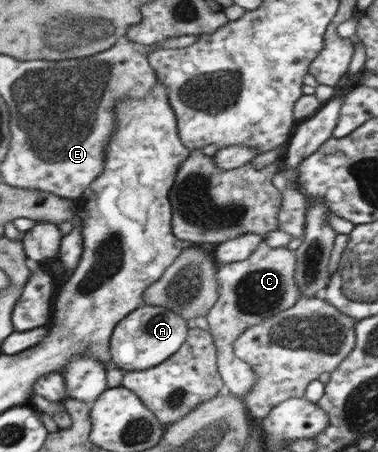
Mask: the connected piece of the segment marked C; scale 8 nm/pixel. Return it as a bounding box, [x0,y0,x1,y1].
[206,241,300,397]

